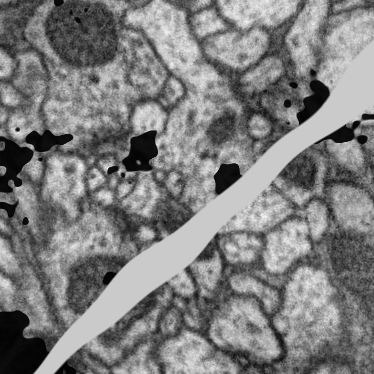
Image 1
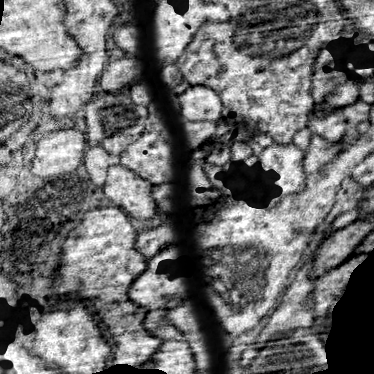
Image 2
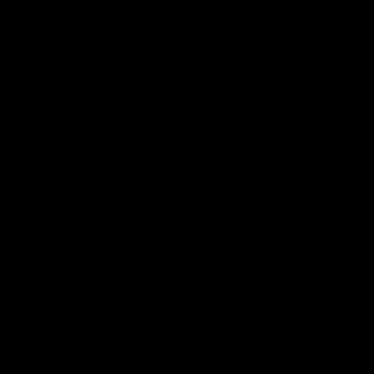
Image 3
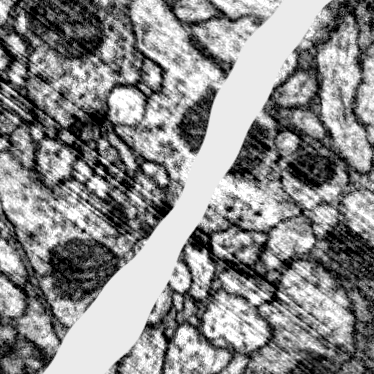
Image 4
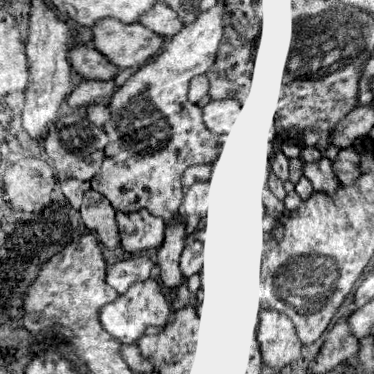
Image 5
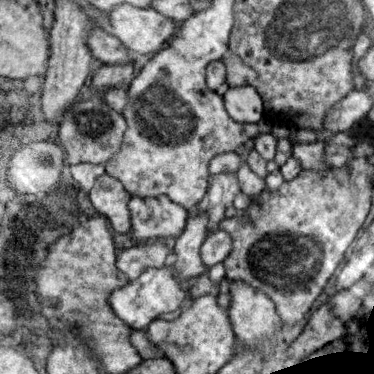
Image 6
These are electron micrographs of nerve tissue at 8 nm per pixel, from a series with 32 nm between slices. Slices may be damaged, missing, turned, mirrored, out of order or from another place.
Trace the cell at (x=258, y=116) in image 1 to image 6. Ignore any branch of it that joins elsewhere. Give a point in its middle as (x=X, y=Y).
(x=117, y=98)

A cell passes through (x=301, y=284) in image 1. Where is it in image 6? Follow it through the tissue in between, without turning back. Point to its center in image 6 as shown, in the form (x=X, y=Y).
(x=73, y=284)

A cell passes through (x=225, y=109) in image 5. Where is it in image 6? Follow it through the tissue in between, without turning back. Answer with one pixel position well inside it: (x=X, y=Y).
(x=245, y=105)

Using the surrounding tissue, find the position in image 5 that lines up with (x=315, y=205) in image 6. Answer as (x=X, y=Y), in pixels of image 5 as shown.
(x=332, y=225)

